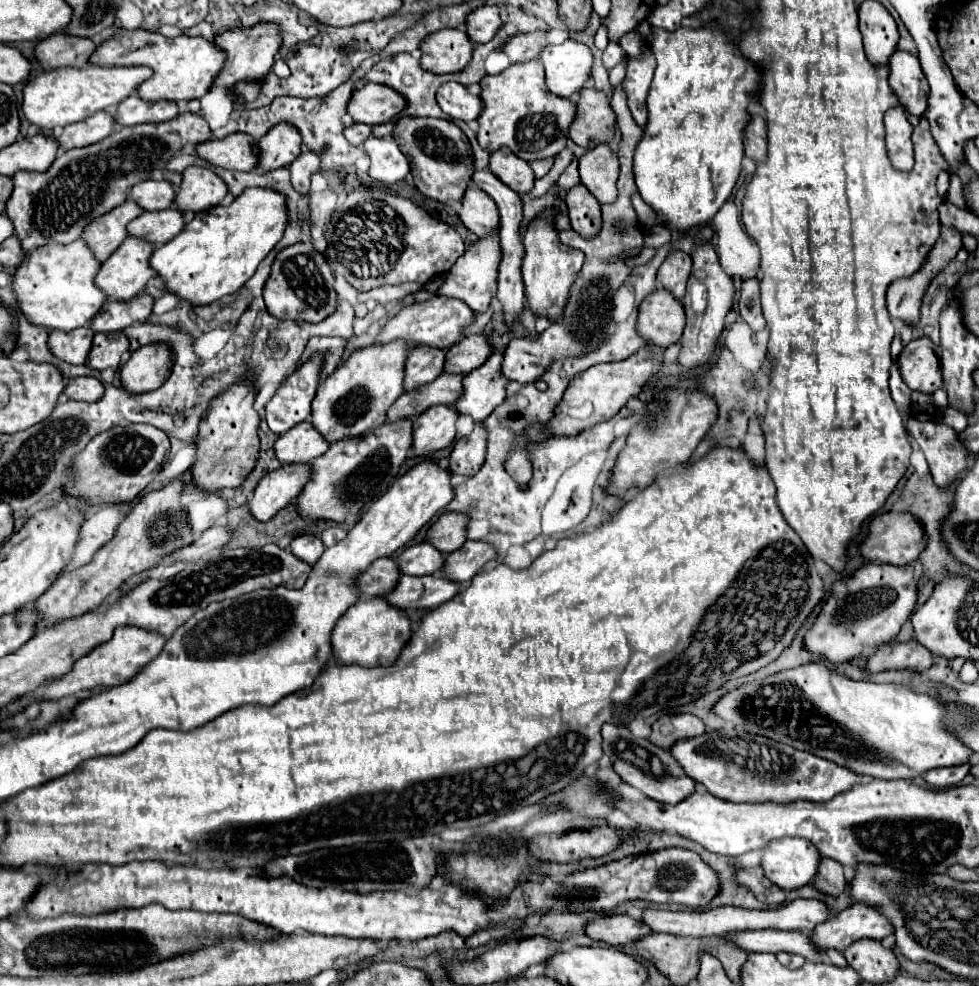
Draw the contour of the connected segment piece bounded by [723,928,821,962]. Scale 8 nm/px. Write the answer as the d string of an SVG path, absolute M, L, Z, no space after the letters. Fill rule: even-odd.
M745 930L745 932L735 932L735 934L725 934L723 940L739 946L745 952L763 952L763 950L773 950L775 952L793 952L801 954L813 962L821 962L821 954L817 952L815 946L811 946L809 936L799 934L799 932L783 932L783 930Z

